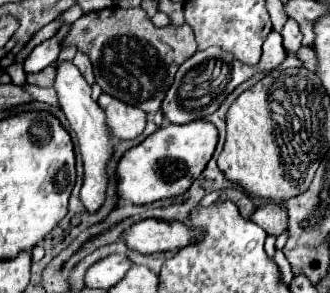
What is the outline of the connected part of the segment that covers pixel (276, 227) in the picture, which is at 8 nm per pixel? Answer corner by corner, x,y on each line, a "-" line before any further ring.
263,204
257,206
251,222
259,224
269,236
281,236
287,230
287,212
277,204

